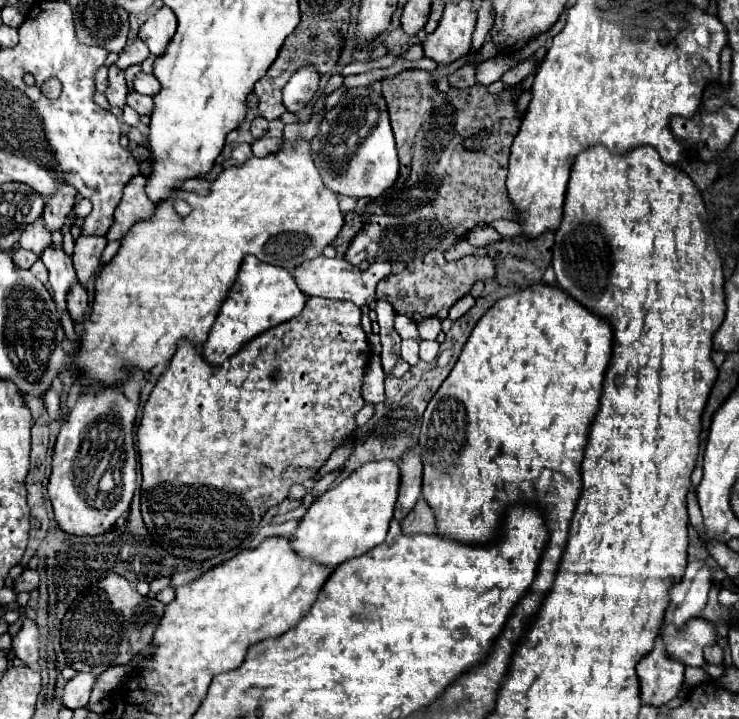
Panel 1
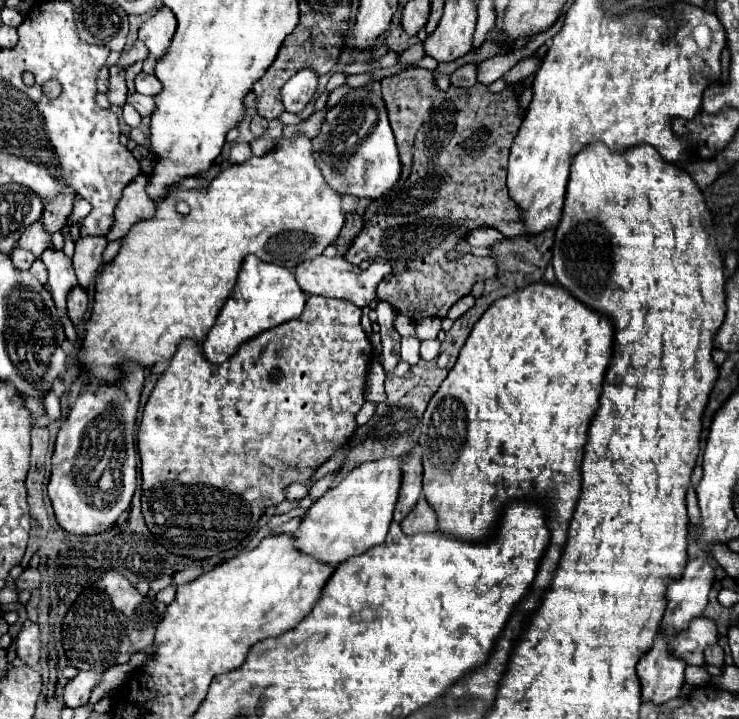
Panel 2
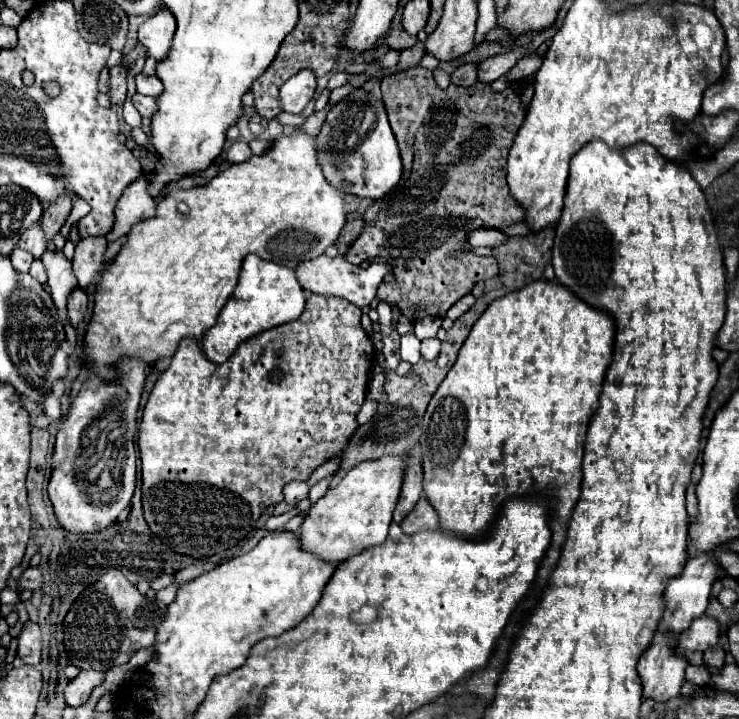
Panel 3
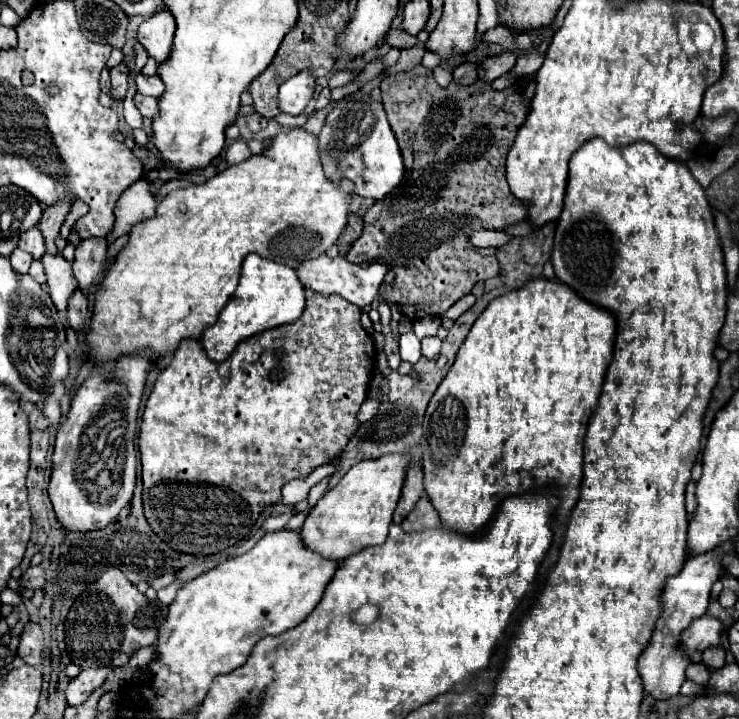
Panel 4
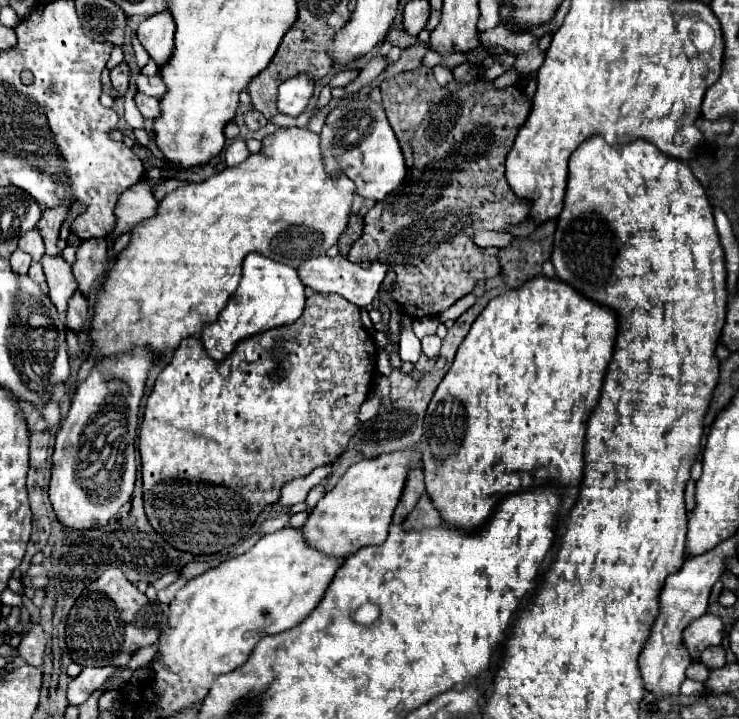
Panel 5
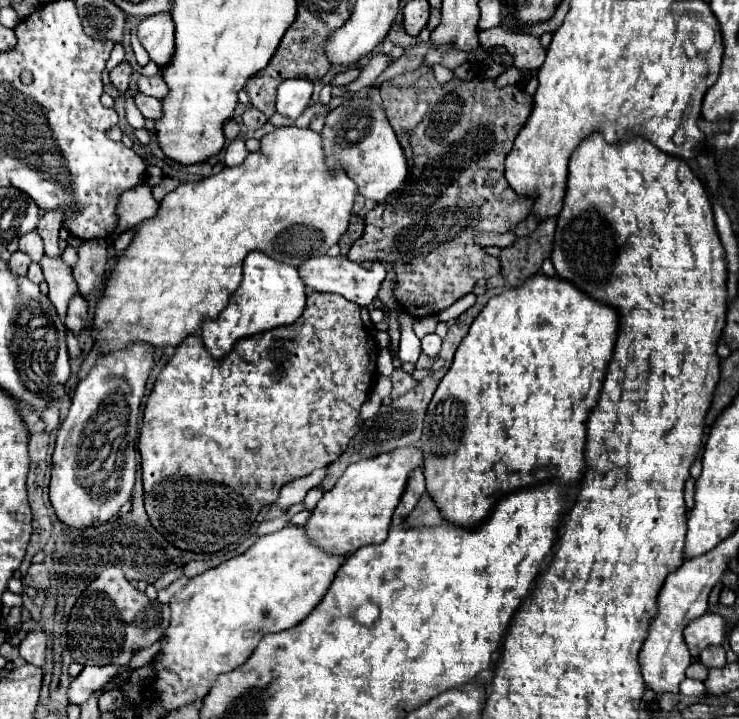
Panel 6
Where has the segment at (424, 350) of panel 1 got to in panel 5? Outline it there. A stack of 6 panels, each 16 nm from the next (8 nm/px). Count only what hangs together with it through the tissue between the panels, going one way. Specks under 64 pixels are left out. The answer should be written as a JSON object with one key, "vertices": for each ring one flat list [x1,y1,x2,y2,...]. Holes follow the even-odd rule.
{"vertices":[[426,336,422,338,422,354,428,358,436,358,440,352,440,338,438,336]]}

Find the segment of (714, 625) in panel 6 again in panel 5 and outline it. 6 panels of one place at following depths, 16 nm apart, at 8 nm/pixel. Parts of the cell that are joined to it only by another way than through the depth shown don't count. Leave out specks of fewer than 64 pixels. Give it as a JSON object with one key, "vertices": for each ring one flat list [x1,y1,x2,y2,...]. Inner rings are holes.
{"vertices":[[704,614,682,632,684,646,688,648,688,654,692,656,692,662,700,662,700,652,708,646,718,646,722,642,722,620,712,614]]}

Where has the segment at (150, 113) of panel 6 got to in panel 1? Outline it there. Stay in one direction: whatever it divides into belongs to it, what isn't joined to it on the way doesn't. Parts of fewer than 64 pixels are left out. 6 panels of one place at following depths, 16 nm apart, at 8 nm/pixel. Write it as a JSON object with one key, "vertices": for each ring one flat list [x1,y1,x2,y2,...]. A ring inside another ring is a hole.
{"vertices":[[128,92,126,104,132,106,140,116,150,116,154,102,152,102,152,96,142,96,138,92]]}

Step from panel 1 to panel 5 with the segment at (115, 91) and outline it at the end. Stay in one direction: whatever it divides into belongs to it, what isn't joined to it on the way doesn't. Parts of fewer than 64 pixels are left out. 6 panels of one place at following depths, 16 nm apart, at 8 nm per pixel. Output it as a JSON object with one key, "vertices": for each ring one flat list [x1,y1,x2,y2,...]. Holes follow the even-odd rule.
{"vertices":[[126,62,118,64,116,68,110,70,110,80,112,80,112,88,116,90,116,96,122,98,128,90,128,80,130,80,130,66]]}

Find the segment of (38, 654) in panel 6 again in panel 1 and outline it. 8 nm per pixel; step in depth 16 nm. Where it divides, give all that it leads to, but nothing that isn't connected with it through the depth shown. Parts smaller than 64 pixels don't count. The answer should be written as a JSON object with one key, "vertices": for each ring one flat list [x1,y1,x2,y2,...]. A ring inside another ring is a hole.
{"vertices":[[26,618,20,632,12,638,12,650,16,658,20,658,26,666,36,666,38,662,38,628]]}

